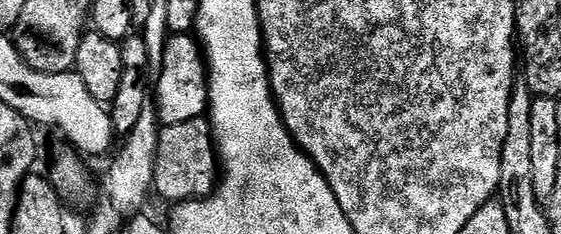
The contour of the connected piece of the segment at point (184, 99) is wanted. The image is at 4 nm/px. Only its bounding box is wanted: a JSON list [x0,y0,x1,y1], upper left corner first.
[155,34,209,125]

